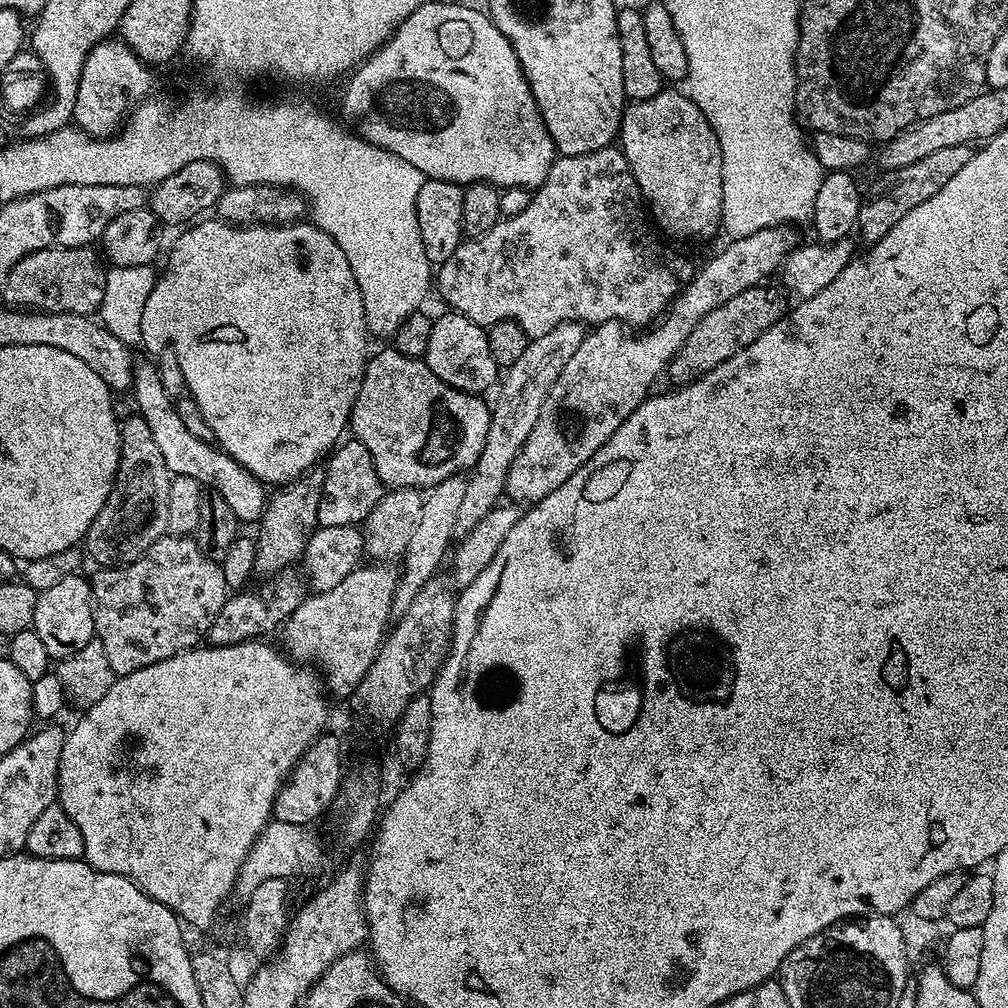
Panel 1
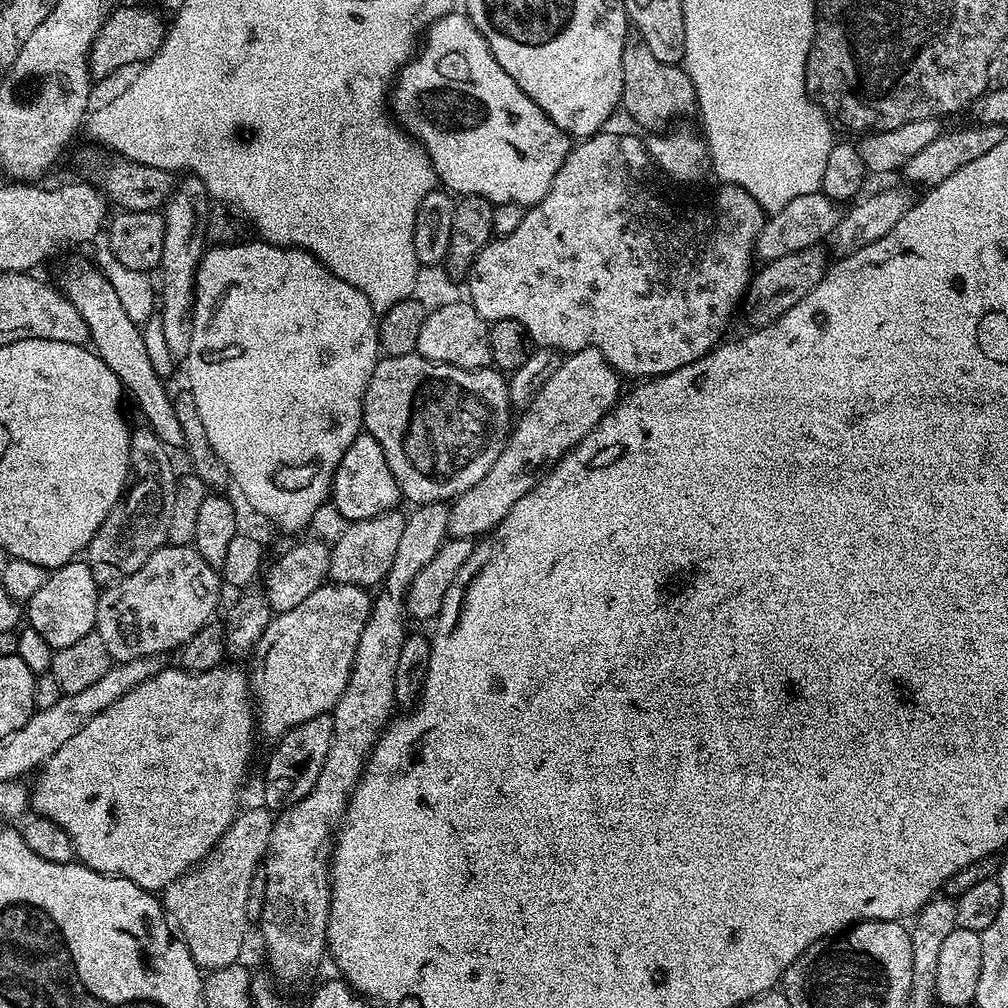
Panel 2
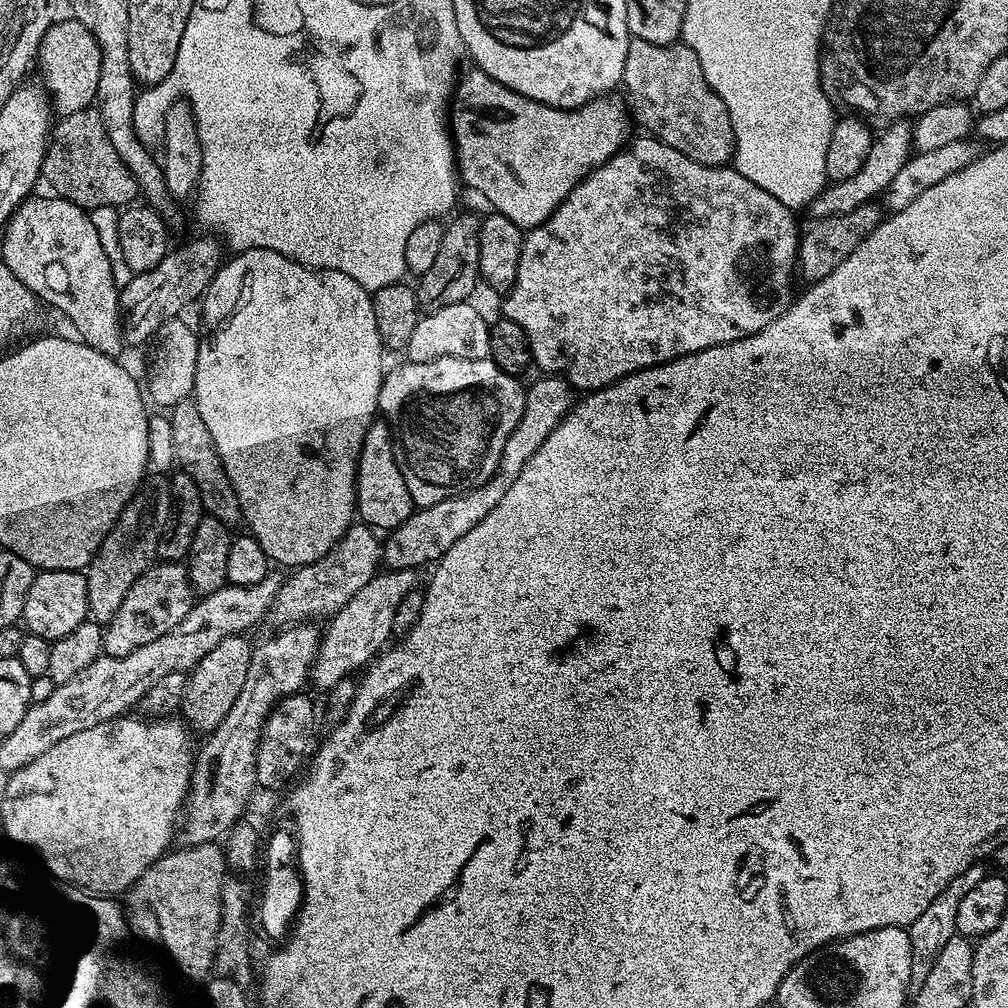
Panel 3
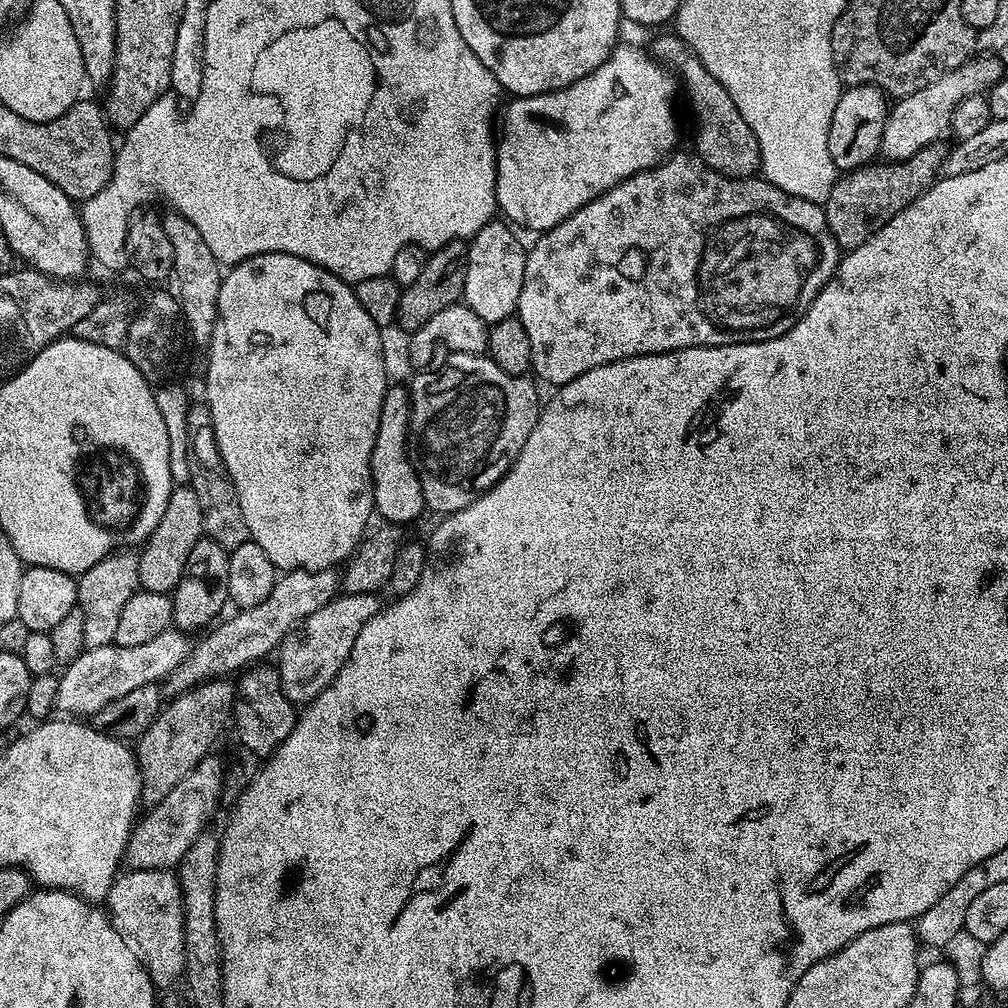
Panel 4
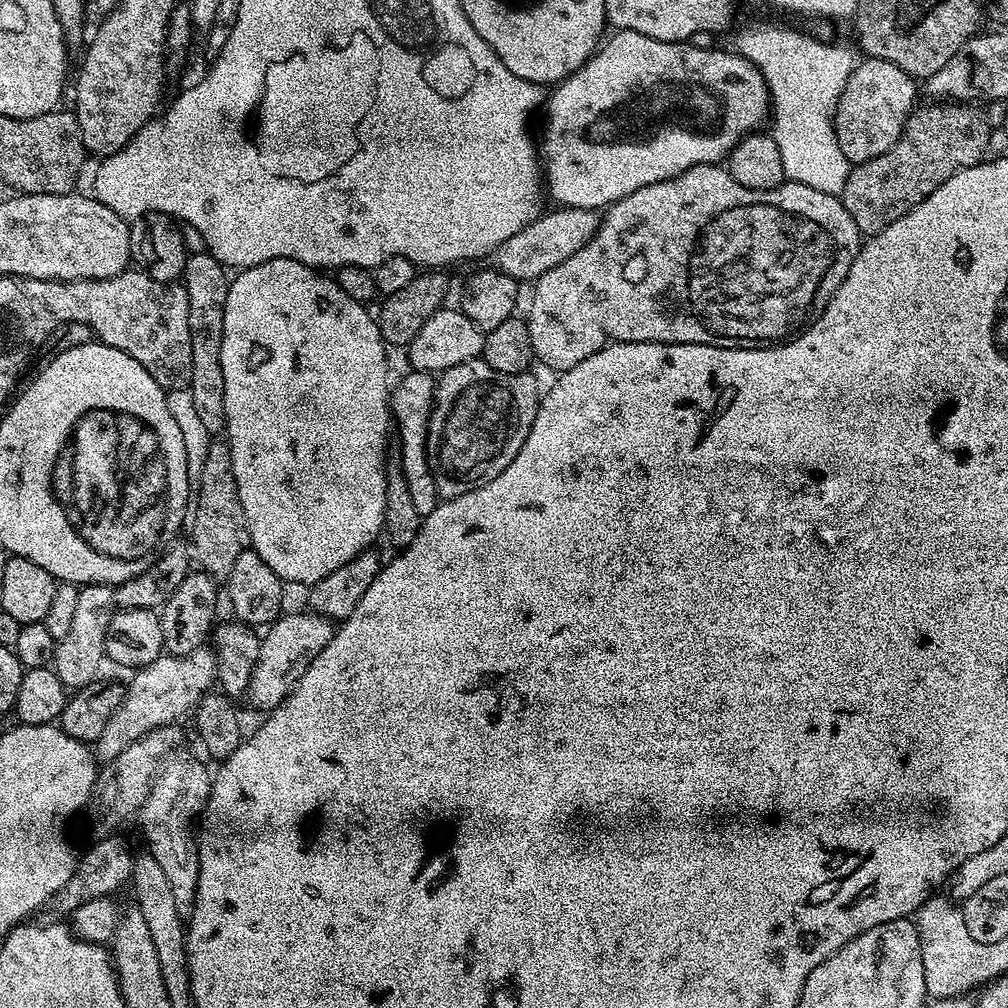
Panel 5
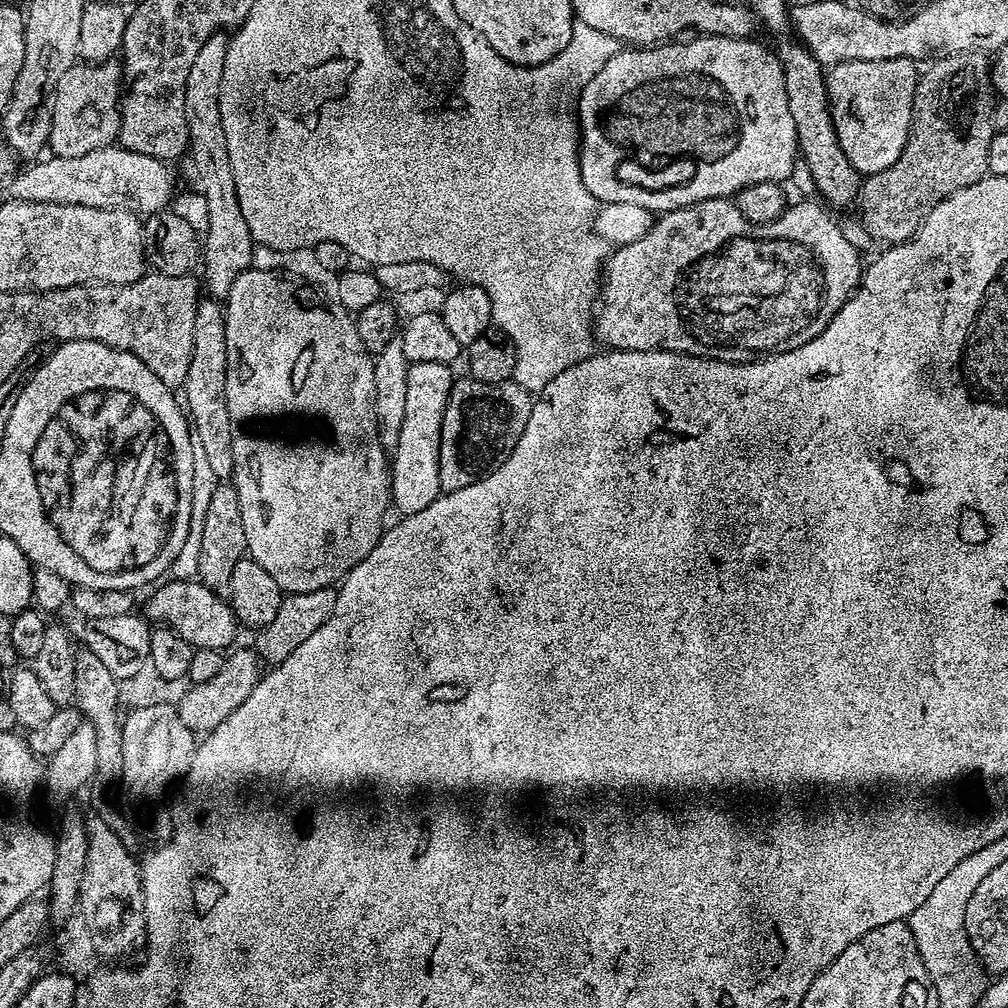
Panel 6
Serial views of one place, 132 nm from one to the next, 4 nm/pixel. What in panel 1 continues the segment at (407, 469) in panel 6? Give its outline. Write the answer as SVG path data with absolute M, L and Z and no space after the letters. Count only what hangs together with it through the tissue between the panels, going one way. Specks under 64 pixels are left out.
M345 439L326 460L324 496L320 500L318 510L319 527L342 526L343 524L359 525L367 520L374 506L378 506L385 491L384 483L378 478L378 470L374 470L374 458L370 450L366 450L366 446L362 446L360 440Z

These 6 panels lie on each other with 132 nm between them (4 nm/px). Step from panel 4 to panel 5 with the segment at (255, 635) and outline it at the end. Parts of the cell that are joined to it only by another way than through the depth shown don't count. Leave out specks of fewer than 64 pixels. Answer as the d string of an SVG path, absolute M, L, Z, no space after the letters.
M205 646L194 650L194 654L185 656L169 656L162 654L145 668L139 669L132 680L132 689L127 689L124 703L128 706L128 716L117 716L114 713L106 726L112 732L112 748L120 748L120 744L130 746L133 740L153 732L155 728L172 726L179 716L193 711L196 705L215 685L218 680L218 656L211 647Z

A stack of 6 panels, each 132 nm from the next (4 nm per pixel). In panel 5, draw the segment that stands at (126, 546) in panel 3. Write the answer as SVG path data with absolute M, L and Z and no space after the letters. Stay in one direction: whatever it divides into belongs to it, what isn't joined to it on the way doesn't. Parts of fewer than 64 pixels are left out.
M86 584L78 594L78 610L74 614L74 626L70 626L66 638L62 638L56 646L54 671L63 682L65 689L83 690L97 679L100 663L105 663L104 634L106 631L106 611L116 602L115 591L106 584Z

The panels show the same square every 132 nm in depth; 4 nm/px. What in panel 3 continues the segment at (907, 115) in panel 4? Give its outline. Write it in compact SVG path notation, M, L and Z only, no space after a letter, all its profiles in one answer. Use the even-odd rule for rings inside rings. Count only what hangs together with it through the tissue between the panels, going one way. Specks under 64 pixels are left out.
M907 119L889 123L884 133L877 135L870 146L870 154L866 154L866 162L862 162L862 170L854 174L854 178L837 180L831 186L825 186L810 205L811 215L817 220L827 216L846 214L858 206L875 201L894 182L898 170L906 166L908 157L913 155L913 125ZM876 196L876 197L875 197Z

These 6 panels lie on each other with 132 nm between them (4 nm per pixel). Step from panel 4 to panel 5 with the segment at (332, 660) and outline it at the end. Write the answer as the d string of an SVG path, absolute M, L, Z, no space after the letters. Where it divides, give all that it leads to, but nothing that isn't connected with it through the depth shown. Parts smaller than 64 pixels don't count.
M303 610L296 612L293 616L281 615L275 624L267 629L268 637L265 635L260 642L259 662L255 666L251 682L248 684L246 693L251 704L261 712L277 708L279 704L292 693L292 688L300 679L302 674L326 650L326 646L332 641L334 635L333 621L327 620L317 612Z

